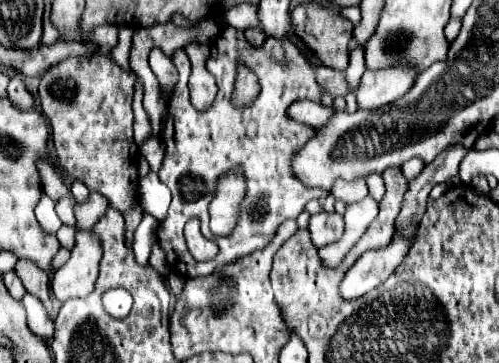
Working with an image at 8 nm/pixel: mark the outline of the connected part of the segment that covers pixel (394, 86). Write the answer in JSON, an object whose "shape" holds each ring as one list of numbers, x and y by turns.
{"shape":[[381,69,381,71,365,71,361,77,361,85,357,87,357,105,363,111,373,111,383,105,389,105,403,97,417,77,415,69]]}

